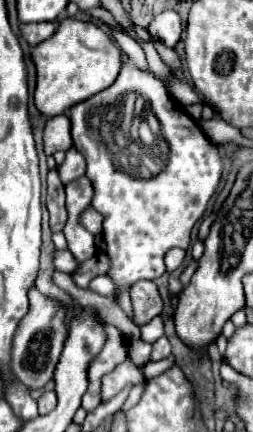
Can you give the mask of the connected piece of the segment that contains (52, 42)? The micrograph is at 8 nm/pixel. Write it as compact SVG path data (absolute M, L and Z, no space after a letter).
M64 18L48 40L32 48L32 62L36 66L34 104L50 118L108 88L120 72L122 52L96 24Z

